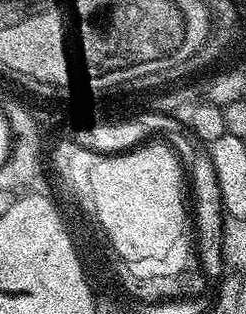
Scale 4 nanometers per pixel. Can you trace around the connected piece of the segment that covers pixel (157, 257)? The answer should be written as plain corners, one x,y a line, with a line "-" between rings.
149,144
139,145
137,148
129,149
123,153
107,153
105,156
99,157
98,163
90,170
90,186
88,186
88,193
92,196
92,200
98,206
101,212
101,220
106,222
106,229
116,234
116,245
122,250
123,254
130,257
131,268
140,268
146,272
172,272
178,268
181,262
186,262
186,241
192,238
192,222
186,214
182,211
182,207
187,207
188,194
182,191
182,171
184,166
179,161
178,155
169,145
162,144
162,146
148,146

